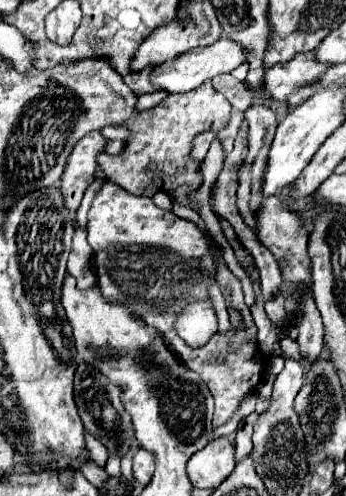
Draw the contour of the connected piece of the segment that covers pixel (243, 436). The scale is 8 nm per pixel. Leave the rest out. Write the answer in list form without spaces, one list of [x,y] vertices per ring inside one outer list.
[[[256,412],[252,413],[245,419],[243,427],[239,429],[236,435],[236,464],[243,460],[253,447],[252,435],[253,435],[253,425],[257,420],[258,414]]]

